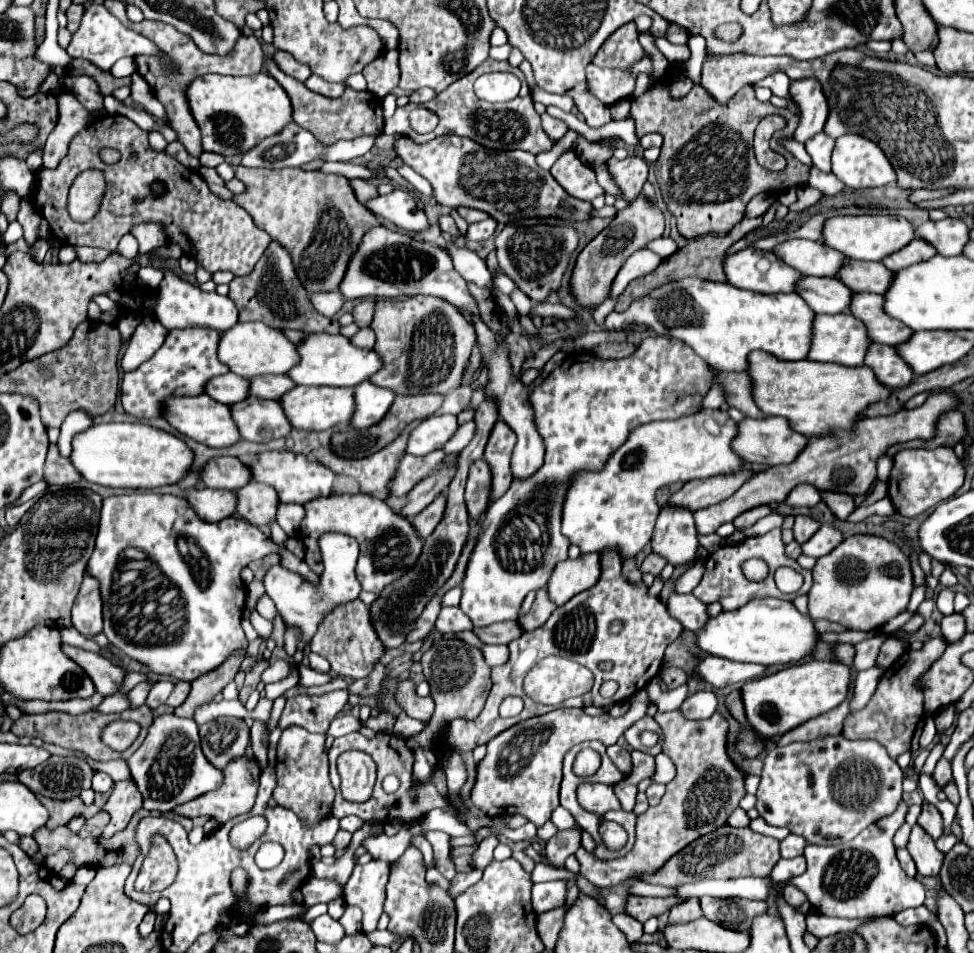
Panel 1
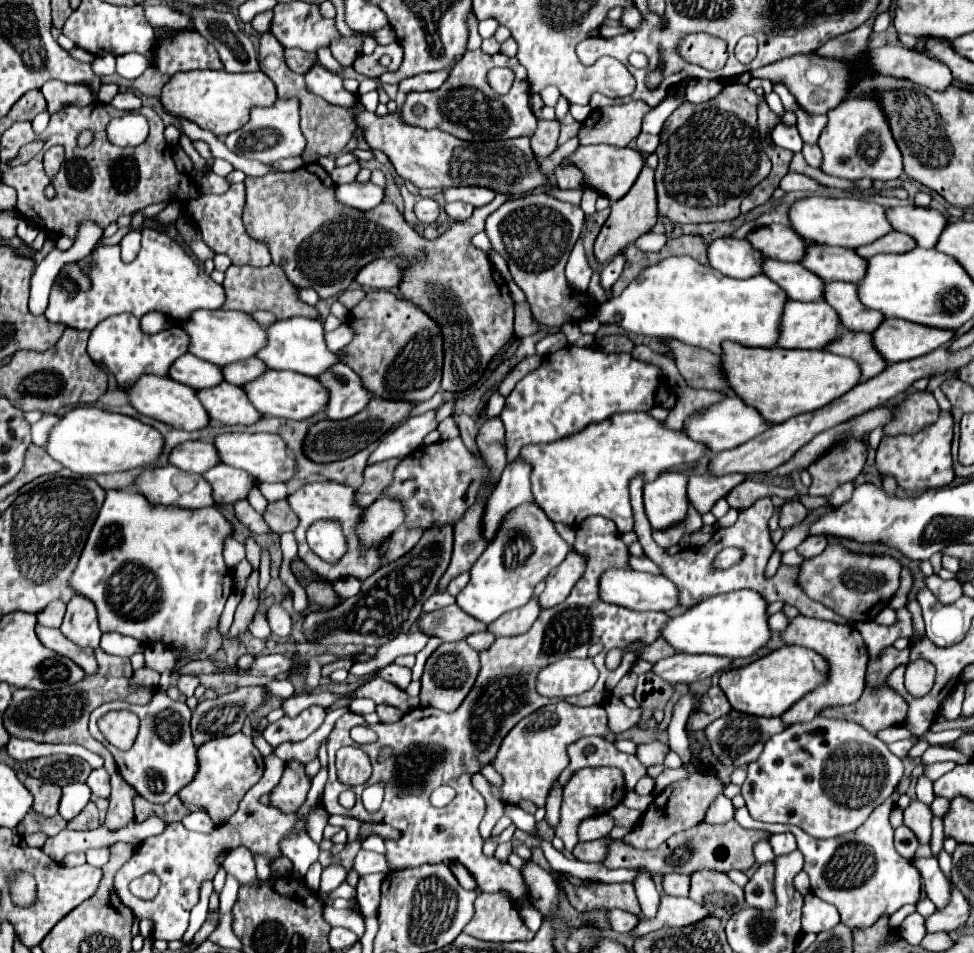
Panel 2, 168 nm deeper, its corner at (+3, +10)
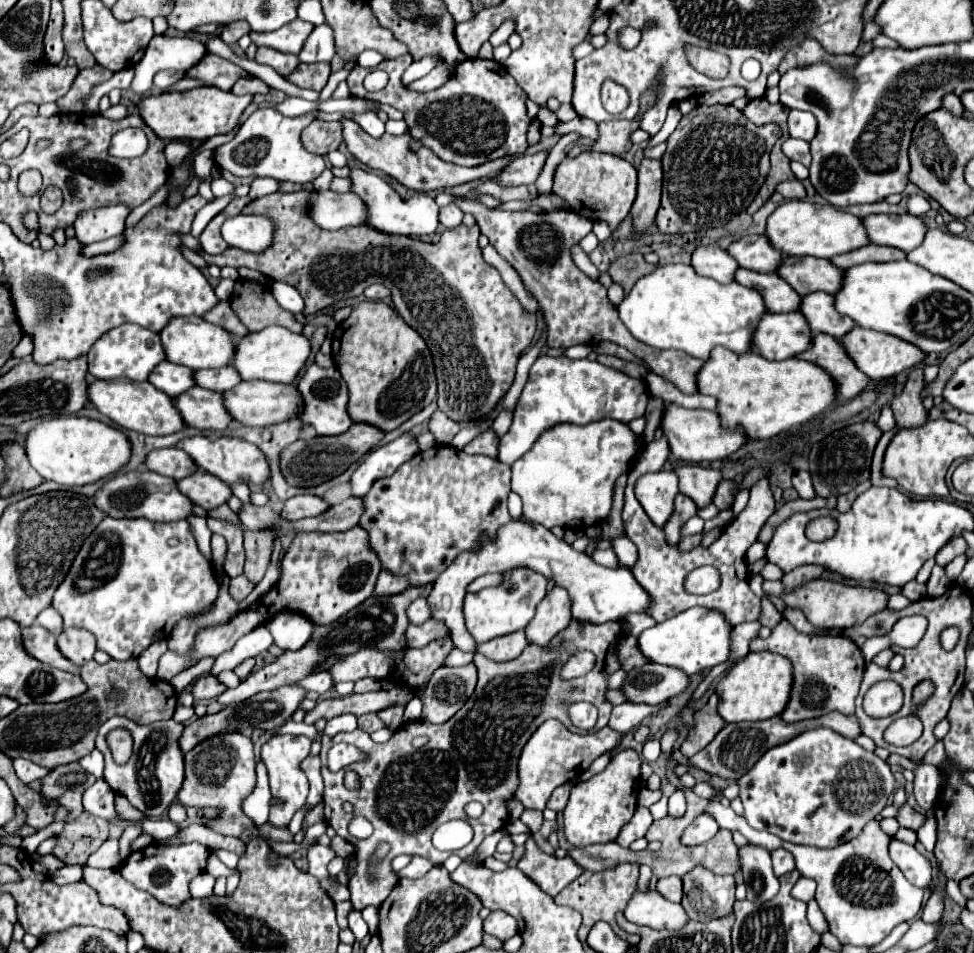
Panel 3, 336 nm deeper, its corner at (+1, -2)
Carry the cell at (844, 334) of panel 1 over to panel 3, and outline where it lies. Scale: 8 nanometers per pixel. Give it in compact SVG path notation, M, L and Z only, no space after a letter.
M767 312L753 336L753 348L767 360L795 358L813 344L813 332L801 312L771 314Z

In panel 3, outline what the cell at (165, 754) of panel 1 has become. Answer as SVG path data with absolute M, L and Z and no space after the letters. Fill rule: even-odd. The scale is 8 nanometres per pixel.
M113 716L99 728L95 746L105 756L105 776L103 776L105 782L113 788L113 792L123 794L137 810L145 812L151 818L163 816L169 810L169 806L177 798L177 792L185 780L185 756L179 746L183 728L185 728L185 724L175 722L173 718L163 720L163 722L153 722L153 724L137 724L125 716ZM117 726L127 728L135 740L133 756L125 766L115 764L115 760L111 758L111 752L105 744L105 734Z

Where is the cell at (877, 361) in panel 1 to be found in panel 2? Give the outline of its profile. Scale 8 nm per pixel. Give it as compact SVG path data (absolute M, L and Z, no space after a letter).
M841 330L837 338L827 344L827 350L839 356L849 356L859 364L861 370L861 382L869 380L871 376L883 372L887 366L885 360L875 352L871 344L871 336L867 332L851 332L851 330Z

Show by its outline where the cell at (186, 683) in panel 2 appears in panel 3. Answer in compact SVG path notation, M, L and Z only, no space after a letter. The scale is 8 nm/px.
M211 674L199 676L193 682L193 686L191 686L191 694L195 696L195 700L211 700L211 698L217 698L223 690L225 690L225 686L221 686L217 682L217 678L211 676Z

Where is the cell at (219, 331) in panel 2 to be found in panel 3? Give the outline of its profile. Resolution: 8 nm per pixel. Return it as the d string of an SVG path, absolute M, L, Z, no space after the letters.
M173 318L161 332L161 342L167 354L167 360L173 364L187 366L191 370L203 370L203 368L221 368L233 364L233 352L237 350L237 342L231 338L231 334L217 326L209 324L203 318Z

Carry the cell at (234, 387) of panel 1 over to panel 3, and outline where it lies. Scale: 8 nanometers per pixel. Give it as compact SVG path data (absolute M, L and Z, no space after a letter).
M171 362L159 364L151 372L149 382L153 386L157 386L159 390L163 390L165 394L169 394L171 398L177 398L179 394L183 394L189 388L195 388L197 386L197 382L193 380L193 370L183 368L179 364L171 364Z

